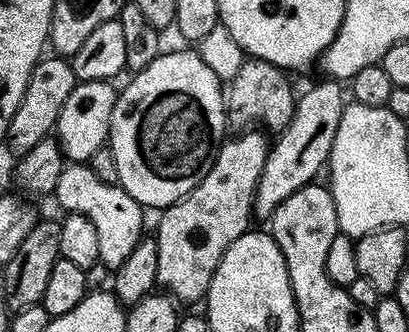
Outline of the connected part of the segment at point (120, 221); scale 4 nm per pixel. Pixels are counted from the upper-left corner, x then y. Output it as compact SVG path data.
M66 163L62 167L59 182L52 195L65 207L66 213L74 212L86 216L94 224L95 230L99 230L99 261L102 265L106 264L106 269L118 268L123 258L127 258L127 254L135 250L135 246L146 231L147 212L143 205L135 198L131 198L131 194L124 192L120 184L108 184L99 179L89 169L88 163Z

